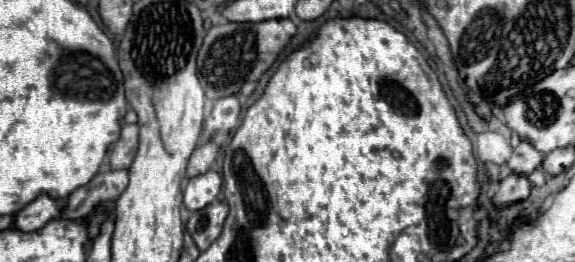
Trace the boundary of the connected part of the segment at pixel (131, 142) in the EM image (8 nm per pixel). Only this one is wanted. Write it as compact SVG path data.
M123 125L119 141L111 147L111 153L109 153L111 169L129 169L131 167L133 157L137 153L137 141L139 141L139 127Z

